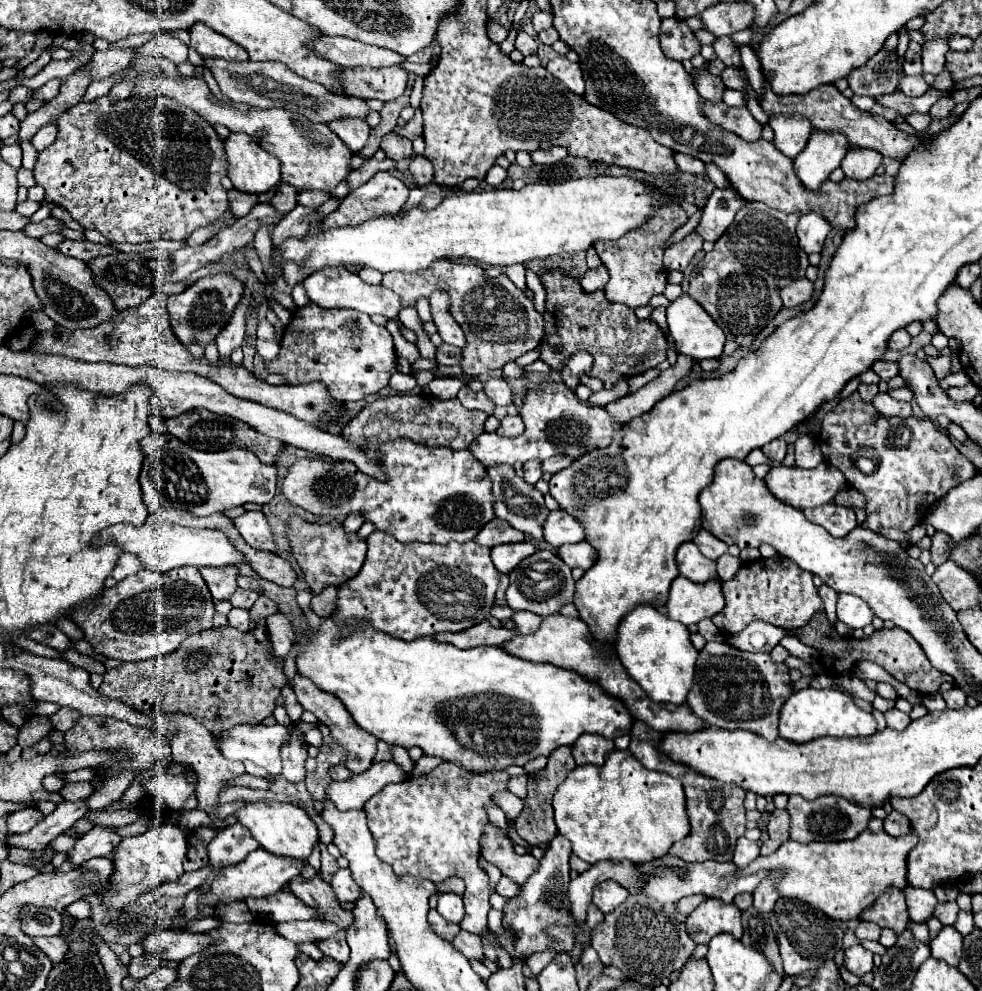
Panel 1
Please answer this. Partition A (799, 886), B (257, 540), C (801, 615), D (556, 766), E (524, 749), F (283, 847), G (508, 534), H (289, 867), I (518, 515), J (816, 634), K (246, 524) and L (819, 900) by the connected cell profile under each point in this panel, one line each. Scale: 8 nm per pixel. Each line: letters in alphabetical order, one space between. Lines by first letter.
A L
B K
C
D
E
F
G
H
I
J

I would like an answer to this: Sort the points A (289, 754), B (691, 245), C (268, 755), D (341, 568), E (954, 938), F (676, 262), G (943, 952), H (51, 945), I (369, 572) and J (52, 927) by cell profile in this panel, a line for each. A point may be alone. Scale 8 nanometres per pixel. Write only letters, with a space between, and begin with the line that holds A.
A
B F
C
D
E G
H
I
J

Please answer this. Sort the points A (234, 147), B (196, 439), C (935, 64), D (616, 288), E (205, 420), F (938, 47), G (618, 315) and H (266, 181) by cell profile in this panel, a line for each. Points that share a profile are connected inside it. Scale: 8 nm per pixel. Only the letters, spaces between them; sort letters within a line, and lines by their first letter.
A H
B E
C F
D
G

